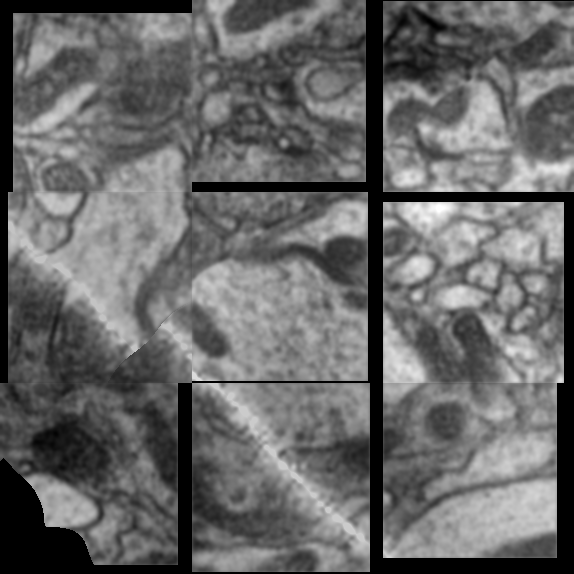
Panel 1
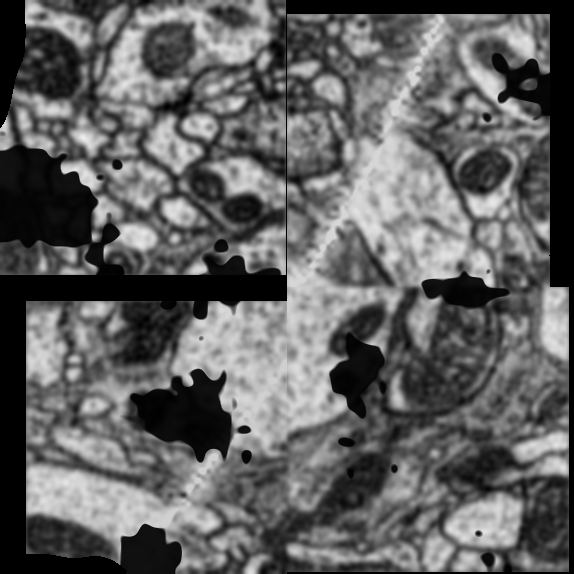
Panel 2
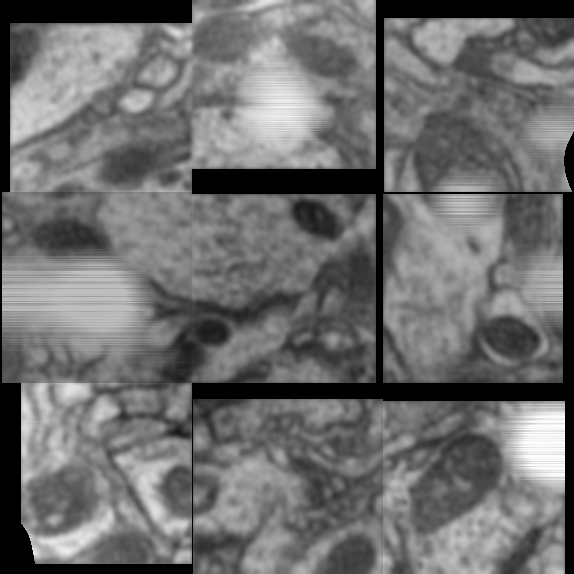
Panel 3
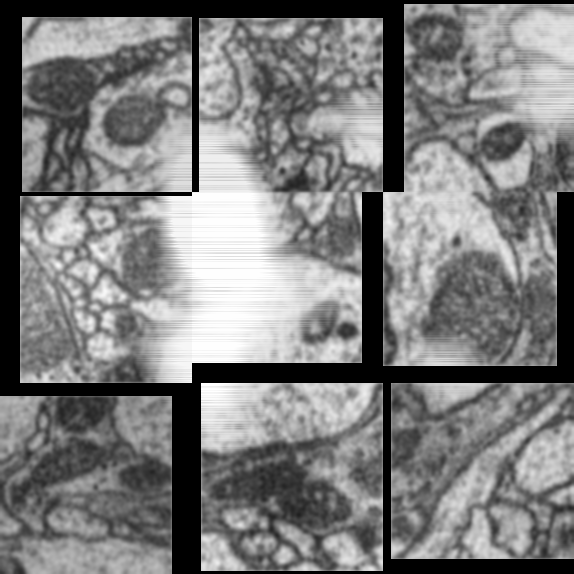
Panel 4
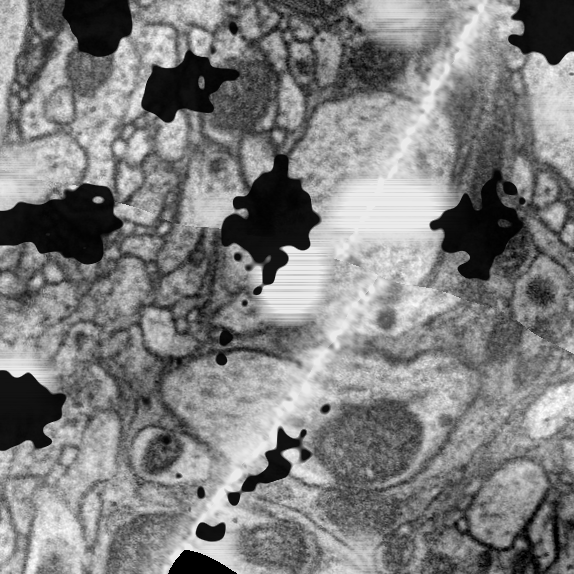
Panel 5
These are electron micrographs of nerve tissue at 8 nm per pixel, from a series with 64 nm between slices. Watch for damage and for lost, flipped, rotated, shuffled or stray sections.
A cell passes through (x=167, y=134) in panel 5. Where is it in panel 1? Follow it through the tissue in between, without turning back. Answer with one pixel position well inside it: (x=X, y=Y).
(x=432, y=211)

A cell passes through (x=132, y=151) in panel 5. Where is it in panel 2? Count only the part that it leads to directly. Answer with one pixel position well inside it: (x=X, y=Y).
(x=200, y=126)

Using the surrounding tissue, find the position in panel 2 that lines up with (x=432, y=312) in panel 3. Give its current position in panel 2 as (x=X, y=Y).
(x=408, y=211)

